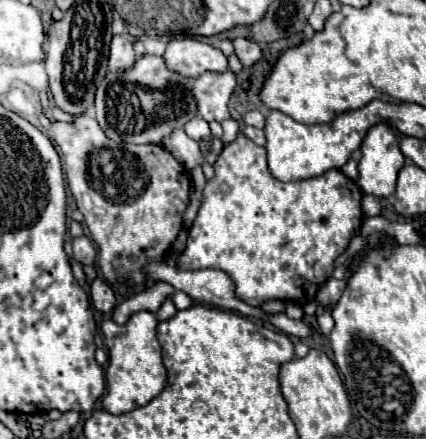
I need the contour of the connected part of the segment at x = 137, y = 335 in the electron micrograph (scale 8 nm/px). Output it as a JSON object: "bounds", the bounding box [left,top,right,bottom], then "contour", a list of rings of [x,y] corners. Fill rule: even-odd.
{"bounds":[102,311,166,415],"contour":[[[150,311],[134,313],[126,325],[118,325],[112,319],[102,323],[102,331],[108,345],[106,367],[106,393],[102,405],[112,415],[122,415],[146,405],[166,387],[166,367],[162,363],[162,347],[156,337],[156,315]]]}

